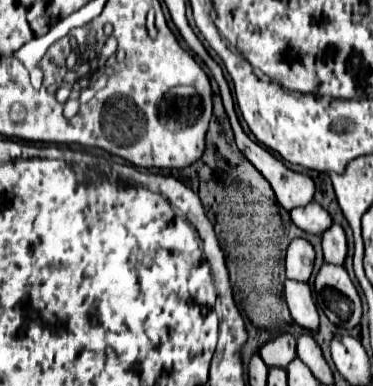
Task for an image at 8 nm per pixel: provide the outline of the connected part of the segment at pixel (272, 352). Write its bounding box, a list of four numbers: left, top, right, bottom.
[259,333,297,367]

